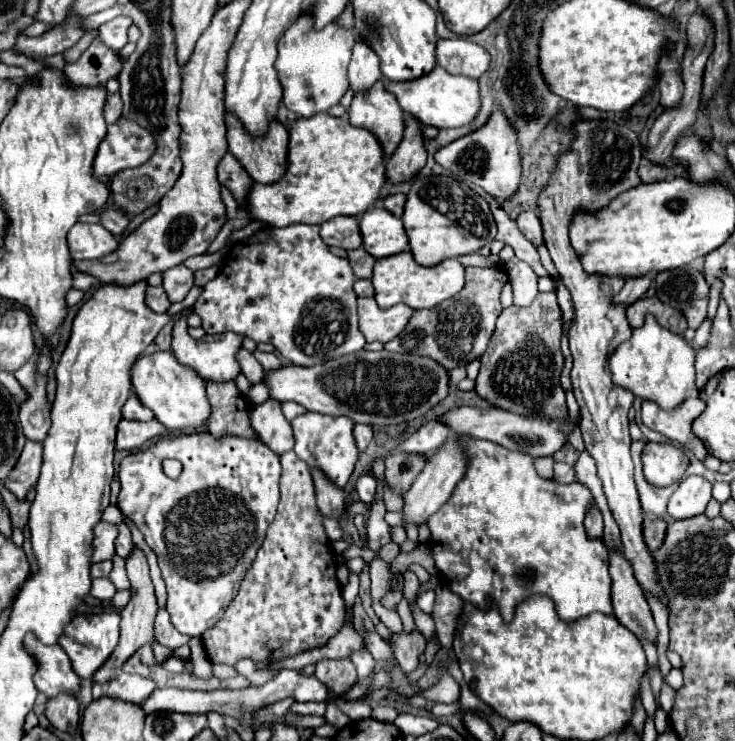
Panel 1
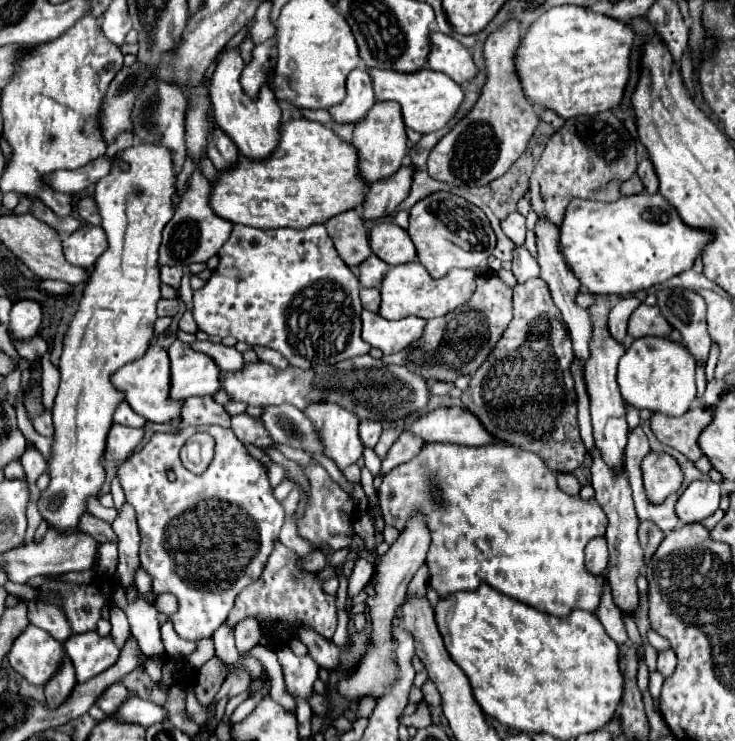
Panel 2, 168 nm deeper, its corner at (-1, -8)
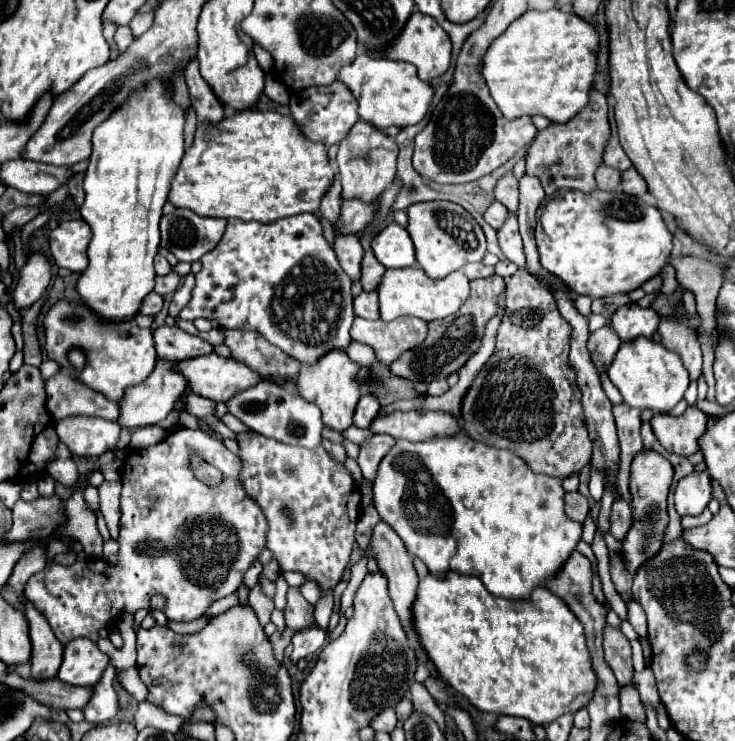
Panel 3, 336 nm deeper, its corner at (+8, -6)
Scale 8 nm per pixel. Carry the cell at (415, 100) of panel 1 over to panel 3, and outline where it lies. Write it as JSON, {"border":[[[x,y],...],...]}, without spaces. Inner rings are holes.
{"border":[[[359,54],[353,64],[343,66],[337,80],[343,82],[357,98],[359,120],[381,130],[389,126],[403,128],[417,124],[425,116],[433,98],[433,88],[429,86],[429,82],[419,80],[417,68],[413,64],[375,58],[371,54]]]}

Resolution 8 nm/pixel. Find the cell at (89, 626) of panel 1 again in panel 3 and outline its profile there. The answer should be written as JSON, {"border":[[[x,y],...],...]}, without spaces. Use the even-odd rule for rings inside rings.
{"border":[[[73,640],[73,644],[65,646],[57,678],[65,684],[93,688],[101,680],[107,664],[109,656],[103,654],[97,644],[91,640]]]}

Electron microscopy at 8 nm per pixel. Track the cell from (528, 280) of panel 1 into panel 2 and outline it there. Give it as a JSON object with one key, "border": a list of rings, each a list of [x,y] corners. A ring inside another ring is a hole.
{"border":[[[524,246],[516,248],[514,252],[514,260],[512,260],[512,272],[516,276],[518,284],[524,284],[530,278],[538,278],[538,262],[528,254],[528,250]]]}

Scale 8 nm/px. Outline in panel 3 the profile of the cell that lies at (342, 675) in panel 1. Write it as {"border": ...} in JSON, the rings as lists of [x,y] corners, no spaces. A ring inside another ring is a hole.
{"border":[[[289,588],[287,592],[285,622],[293,630],[301,630],[305,624],[313,622],[313,606],[301,596],[299,588]]]}

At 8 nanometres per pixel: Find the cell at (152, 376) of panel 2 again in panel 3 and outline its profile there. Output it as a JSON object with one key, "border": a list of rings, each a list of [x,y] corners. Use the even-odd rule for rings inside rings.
{"border":[[[63,298],[47,310],[43,326],[47,356],[65,368],[77,382],[101,392],[107,400],[121,400],[121,392],[125,392],[127,386],[145,380],[145,376],[149,376],[157,364],[151,330],[139,328],[135,320],[101,320],[101,316],[97,316],[89,306]],[[75,348],[85,354],[83,370],[75,370],[67,360],[67,354]]]}

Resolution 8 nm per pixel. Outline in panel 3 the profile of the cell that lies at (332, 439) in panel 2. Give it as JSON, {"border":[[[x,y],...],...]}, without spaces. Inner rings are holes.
{"border":[[[333,350],[321,356],[315,364],[303,364],[301,374],[297,378],[297,390],[299,396],[303,396],[309,402],[315,402],[323,414],[323,424],[343,432],[353,422],[355,406],[361,398],[361,382],[357,380],[357,374],[361,370],[361,364],[353,362],[343,350]]]}

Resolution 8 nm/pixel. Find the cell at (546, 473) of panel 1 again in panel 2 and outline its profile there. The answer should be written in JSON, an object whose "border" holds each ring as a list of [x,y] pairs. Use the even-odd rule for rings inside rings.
{"border":[[[556,472],[556,476],[558,476],[558,488],[562,492],[566,492],[566,494],[578,494],[580,492],[580,484],[578,484],[578,480],[572,474]]]}

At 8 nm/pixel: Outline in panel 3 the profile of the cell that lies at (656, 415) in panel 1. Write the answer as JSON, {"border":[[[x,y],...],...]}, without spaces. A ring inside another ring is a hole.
{"border":[[[693,404],[685,410],[683,416],[677,418],[669,414],[655,414],[651,426],[665,450],[679,456],[691,456],[699,450],[697,440],[705,432],[707,416]]]}

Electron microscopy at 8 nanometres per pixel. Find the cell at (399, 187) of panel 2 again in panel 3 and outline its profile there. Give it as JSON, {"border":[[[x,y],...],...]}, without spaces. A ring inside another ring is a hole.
{"border":[[[345,200],[341,204],[341,216],[335,224],[337,232],[347,232],[347,234],[357,234],[369,220],[373,220],[375,204],[363,204],[361,200]]]}

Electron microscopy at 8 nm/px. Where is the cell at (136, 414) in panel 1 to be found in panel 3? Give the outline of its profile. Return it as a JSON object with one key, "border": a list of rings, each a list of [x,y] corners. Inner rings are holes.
{"border":[[[57,372],[45,380],[47,408],[55,420],[65,416],[99,416],[105,420],[117,420],[117,404],[105,400],[99,392],[85,388],[73,380],[67,372]]]}

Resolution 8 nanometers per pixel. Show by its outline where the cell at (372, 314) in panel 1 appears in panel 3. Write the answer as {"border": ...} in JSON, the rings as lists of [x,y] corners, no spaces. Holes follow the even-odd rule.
{"border":[[[403,316],[393,322],[375,320],[369,322],[365,318],[355,318],[351,328],[351,338],[363,344],[369,344],[383,364],[393,364],[401,352],[407,352],[419,346],[427,336],[427,322],[421,318]]]}

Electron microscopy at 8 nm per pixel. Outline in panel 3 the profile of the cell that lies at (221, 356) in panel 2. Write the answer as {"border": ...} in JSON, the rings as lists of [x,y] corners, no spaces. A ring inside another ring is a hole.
{"border":[[[159,326],[153,330],[157,358],[161,360],[185,360],[189,356],[203,356],[213,352],[213,346],[199,336],[191,336],[179,326]]]}

